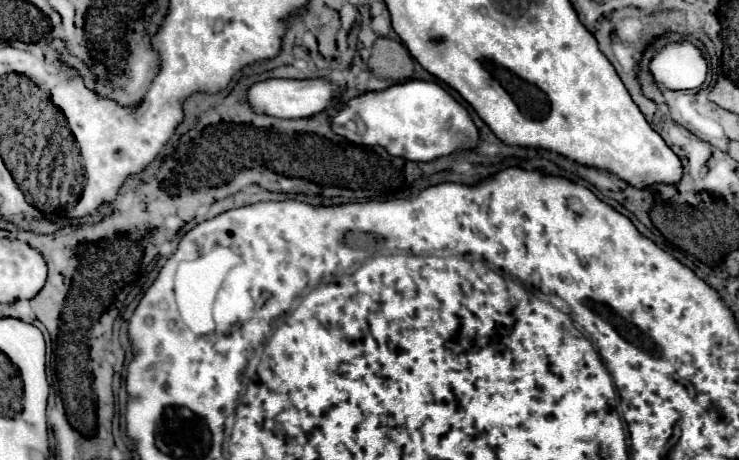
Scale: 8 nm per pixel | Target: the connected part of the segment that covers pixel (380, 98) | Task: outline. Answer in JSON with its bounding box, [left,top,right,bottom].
[332,79,478,163]

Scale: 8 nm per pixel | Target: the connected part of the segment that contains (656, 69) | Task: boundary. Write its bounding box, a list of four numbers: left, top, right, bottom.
[650,41,708,91]

